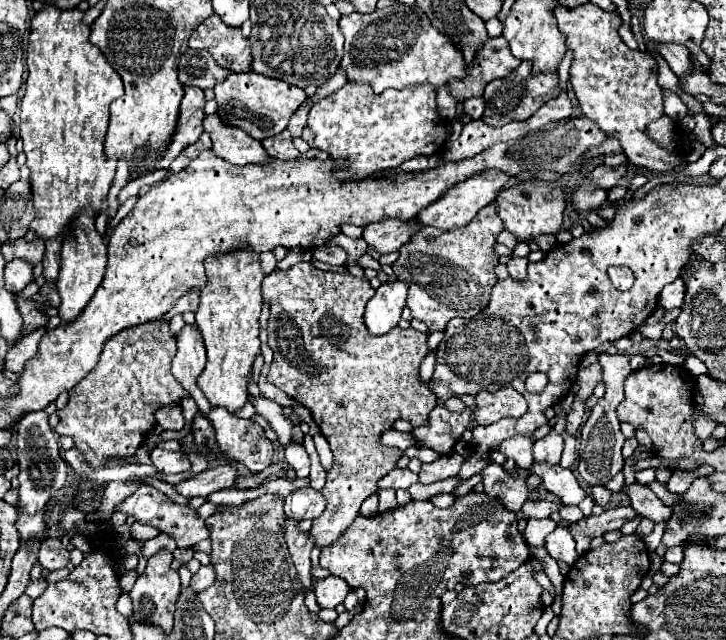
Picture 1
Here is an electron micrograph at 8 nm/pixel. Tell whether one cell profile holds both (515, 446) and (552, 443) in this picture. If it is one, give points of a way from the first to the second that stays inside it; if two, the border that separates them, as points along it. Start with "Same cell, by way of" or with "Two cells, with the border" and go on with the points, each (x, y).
Two cells, with the border (535, 460), (533, 456), (534, 443), (538, 439), (541, 439), (543, 436), (548, 435), (548, 433), (553, 429)

